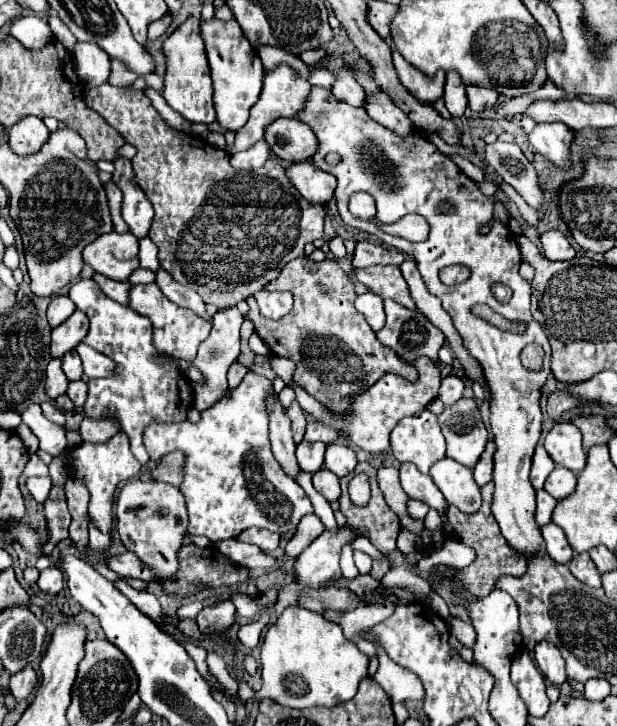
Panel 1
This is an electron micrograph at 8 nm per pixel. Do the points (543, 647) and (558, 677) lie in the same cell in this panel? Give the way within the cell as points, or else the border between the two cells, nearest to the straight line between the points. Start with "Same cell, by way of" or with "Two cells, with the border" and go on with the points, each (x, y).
Same cell, by way of (551, 662)

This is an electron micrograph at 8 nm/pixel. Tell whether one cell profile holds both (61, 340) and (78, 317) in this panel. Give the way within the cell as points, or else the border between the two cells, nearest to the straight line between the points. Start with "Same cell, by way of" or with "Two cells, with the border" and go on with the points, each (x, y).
Same cell, by way of (66, 340)

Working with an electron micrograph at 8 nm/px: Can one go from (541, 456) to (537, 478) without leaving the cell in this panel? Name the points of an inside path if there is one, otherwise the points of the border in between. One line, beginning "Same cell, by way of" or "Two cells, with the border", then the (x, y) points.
Same cell, by way of (541, 468)

